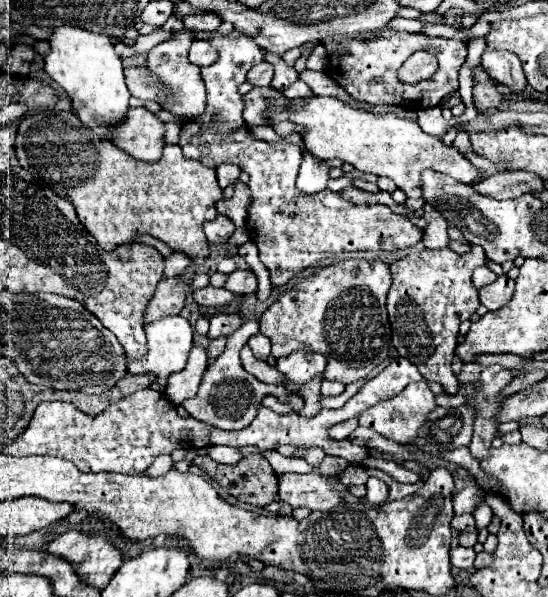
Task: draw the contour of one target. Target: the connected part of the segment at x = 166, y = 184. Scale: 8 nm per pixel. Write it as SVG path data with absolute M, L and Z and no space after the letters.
M46 110L34 116L26 116L20 122L20 130L16 136L16 154L24 170L28 170L34 178L46 182L52 192L74 204L80 222L104 250L116 250L120 244L134 242L138 234L150 234L166 242L174 252L186 254L196 266L204 264L204 260L208 258L210 246L204 236L202 224L218 216L216 202L222 200L222 190L216 182L214 168L206 168L198 160L186 158L178 146L164 146L164 156L156 164L140 162L116 148L112 142L94 138L94 134L88 132L88 128L84 128L72 112Z

